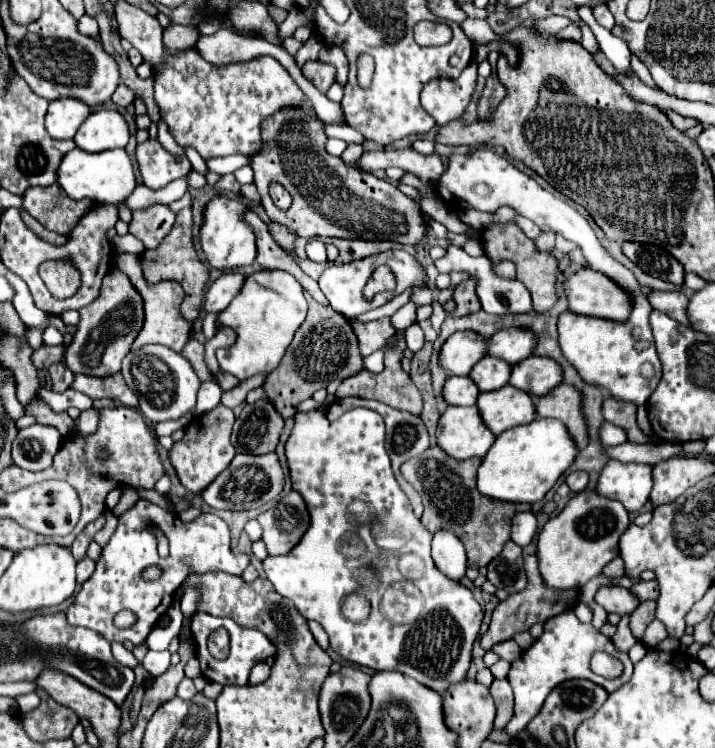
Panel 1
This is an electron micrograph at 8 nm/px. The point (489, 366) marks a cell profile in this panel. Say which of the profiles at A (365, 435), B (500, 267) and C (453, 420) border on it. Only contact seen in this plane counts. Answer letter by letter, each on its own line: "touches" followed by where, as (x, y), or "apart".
A: apart
B: apart
C: apart

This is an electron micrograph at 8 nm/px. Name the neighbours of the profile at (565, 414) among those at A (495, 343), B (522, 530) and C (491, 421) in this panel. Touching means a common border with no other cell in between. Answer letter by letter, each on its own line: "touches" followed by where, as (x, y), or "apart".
A: apart
B: apart
C: touches (533, 405)

